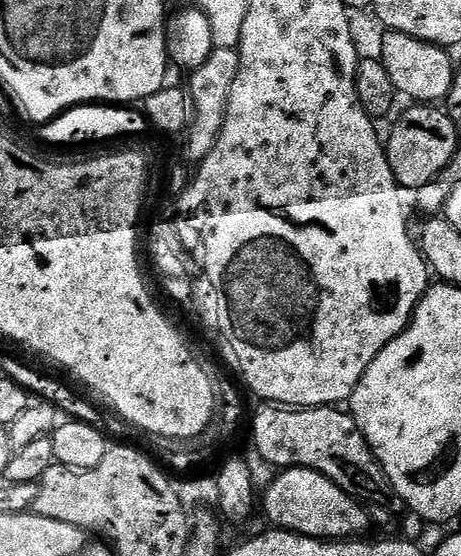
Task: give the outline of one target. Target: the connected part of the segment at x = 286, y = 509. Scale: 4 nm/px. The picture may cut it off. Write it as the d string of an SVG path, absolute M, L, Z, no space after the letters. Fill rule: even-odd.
M284 469L275 476L260 497L260 509L271 526L284 529L288 533L299 533L301 537L319 539L358 539L372 529L371 517L367 506L357 497L350 497L332 479L315 469Z

